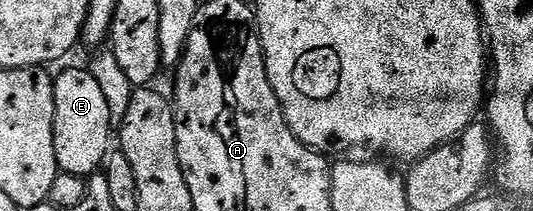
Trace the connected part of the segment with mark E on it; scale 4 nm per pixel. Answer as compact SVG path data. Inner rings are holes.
M68 67L59 76L55 76L54 89L54 153L56 166L65 175L83 175L91 177L101 170L114 143L114 129L110 125L110 108L106 106L106 97L98 81L94 81L91 70L80 67Z

